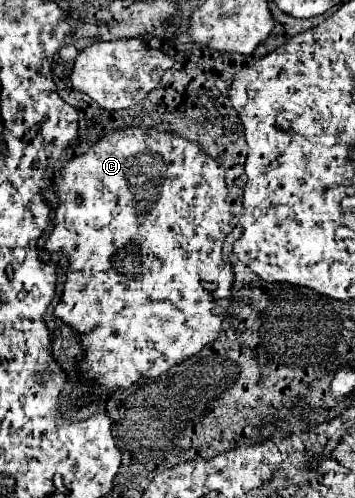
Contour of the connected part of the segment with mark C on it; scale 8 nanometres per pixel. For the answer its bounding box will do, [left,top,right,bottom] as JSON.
[45,129,233,401]

